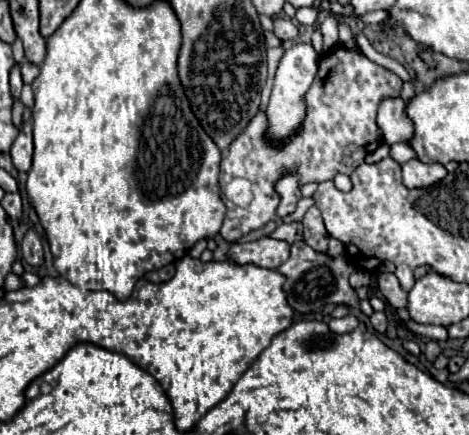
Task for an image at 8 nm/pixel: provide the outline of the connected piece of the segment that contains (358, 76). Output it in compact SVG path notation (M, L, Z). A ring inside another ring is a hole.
M335 47L319 61L319 71L311 91L307 93L307 123L303 135L295 139L295 143L287 143L287 147L271 147L267 137L263 135L267 127L265 113L257 113L247 129L229 145L225 159L221 161L221 187L225 187L231 179L243 177L253 183L253 201L247 207L237 207L229 199L225 199L227 215L221 227L221 237L229 243L239 241L253 229L263 227L275 217L275 209L279 205L279 195L275 195L275 179L279 179L279 171L299 171L301 185L309 181L327 181L333 179L335 173L355 171L357 165L363 163L365 155L373 153L383 137L379 135L379 127L375 123L375 111L379 99L383 97L399 97L401 79L369 61L359 49L351 51L345 47Z

